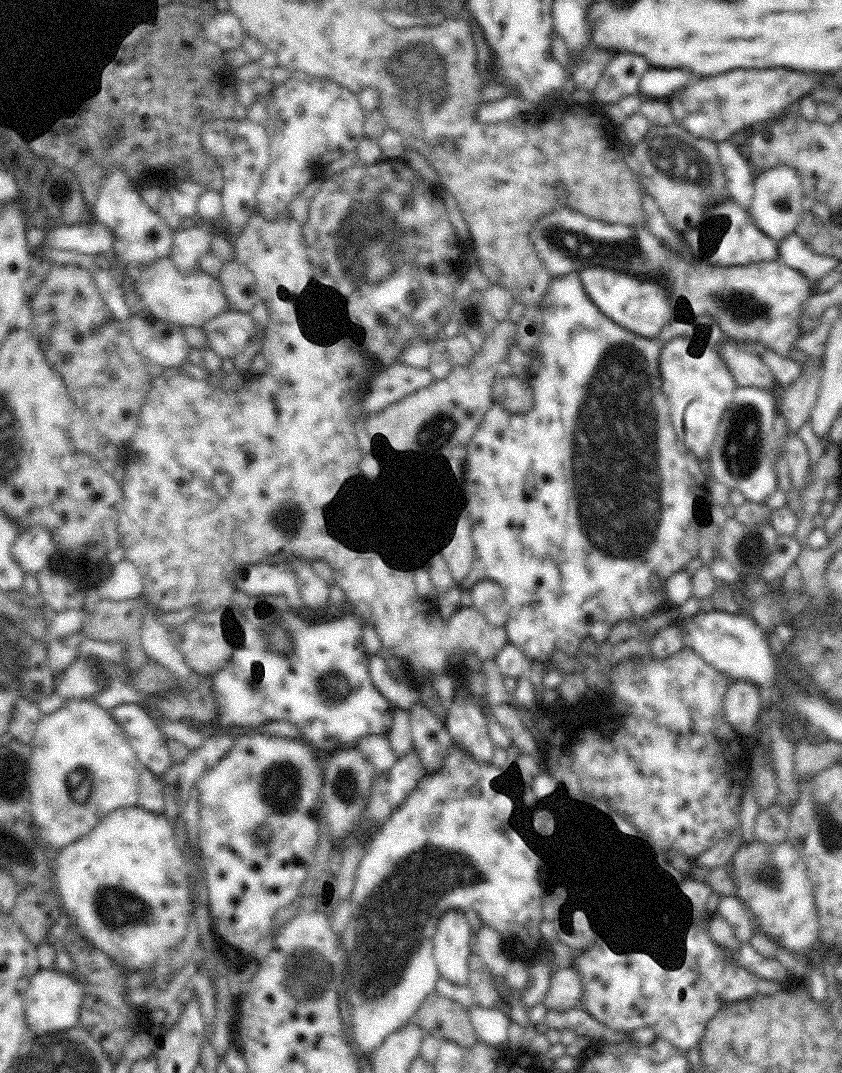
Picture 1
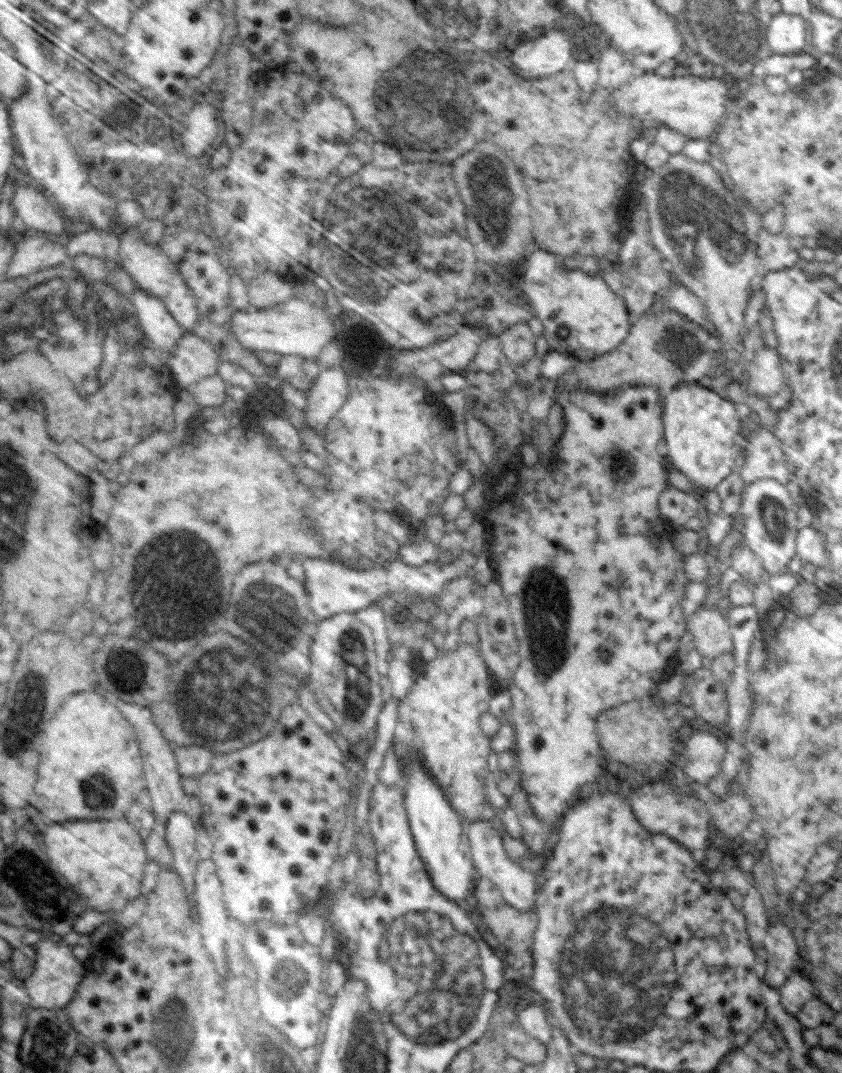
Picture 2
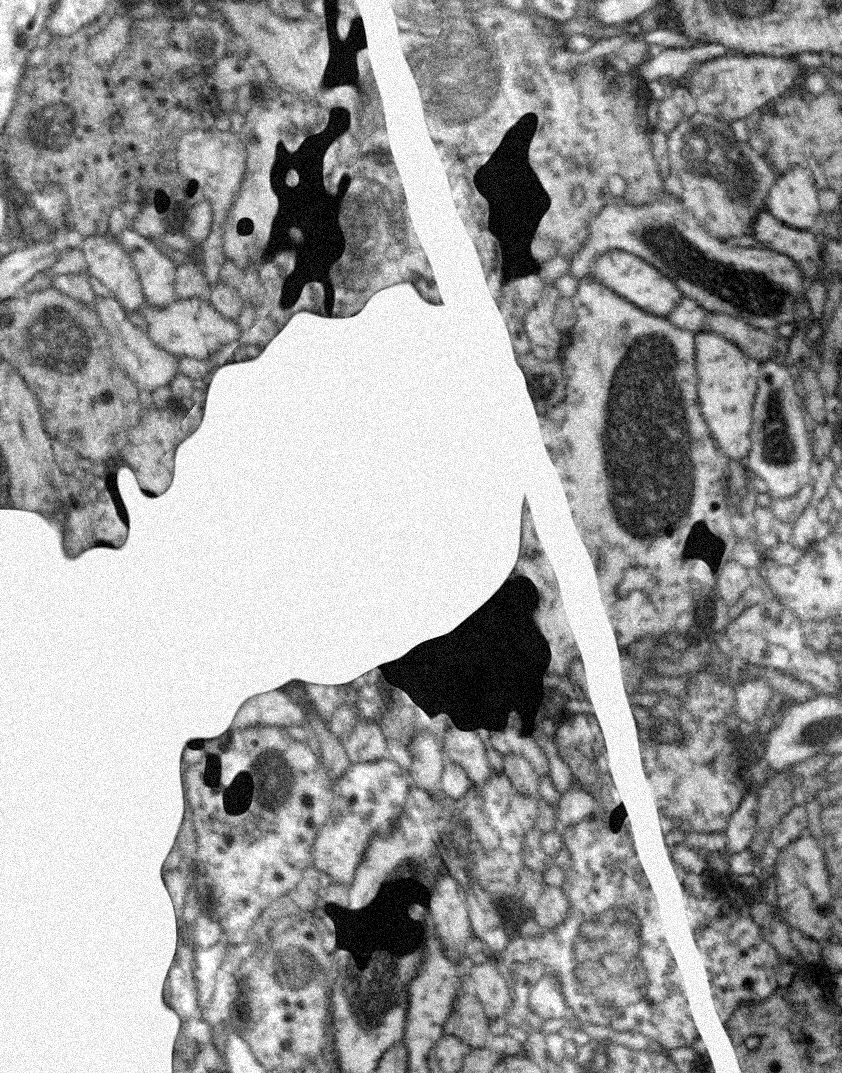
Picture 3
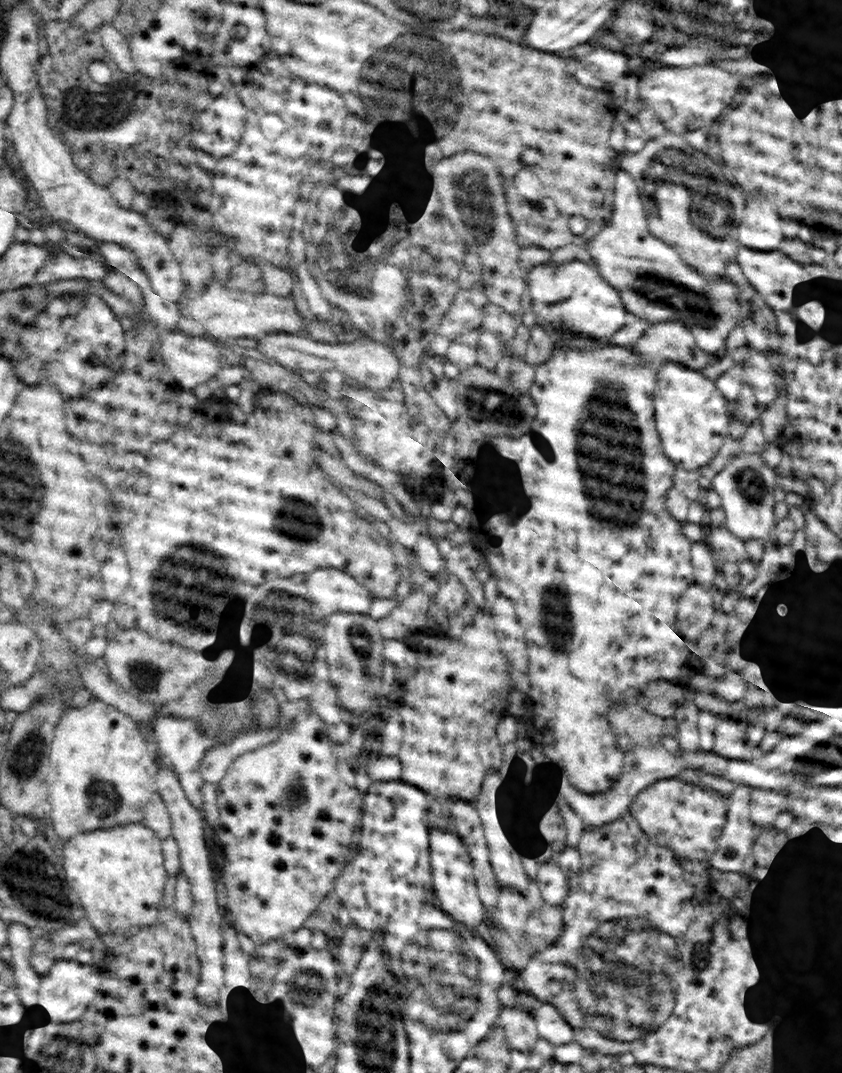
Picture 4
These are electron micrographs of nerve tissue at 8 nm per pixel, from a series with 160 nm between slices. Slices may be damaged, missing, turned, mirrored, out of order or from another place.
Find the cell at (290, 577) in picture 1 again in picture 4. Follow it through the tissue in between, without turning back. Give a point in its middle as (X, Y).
(336, 593)

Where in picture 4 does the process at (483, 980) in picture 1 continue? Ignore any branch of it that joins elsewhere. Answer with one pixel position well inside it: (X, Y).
(519, 1026)

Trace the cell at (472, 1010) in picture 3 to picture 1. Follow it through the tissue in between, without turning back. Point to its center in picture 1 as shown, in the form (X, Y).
(440, 1016)

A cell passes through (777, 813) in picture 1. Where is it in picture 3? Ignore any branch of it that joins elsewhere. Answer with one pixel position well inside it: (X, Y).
(795, 825)

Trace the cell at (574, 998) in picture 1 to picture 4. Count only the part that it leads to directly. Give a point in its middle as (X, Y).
(552, 1027)

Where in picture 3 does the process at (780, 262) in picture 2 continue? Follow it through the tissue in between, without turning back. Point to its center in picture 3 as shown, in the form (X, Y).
(795, 200)

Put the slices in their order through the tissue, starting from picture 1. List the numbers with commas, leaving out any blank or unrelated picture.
1, 3, 4, 2

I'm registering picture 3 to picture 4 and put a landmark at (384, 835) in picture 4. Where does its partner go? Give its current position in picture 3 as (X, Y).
(363, 819)

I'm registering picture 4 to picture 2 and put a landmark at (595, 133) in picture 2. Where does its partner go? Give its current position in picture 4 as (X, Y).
(583, 125)

